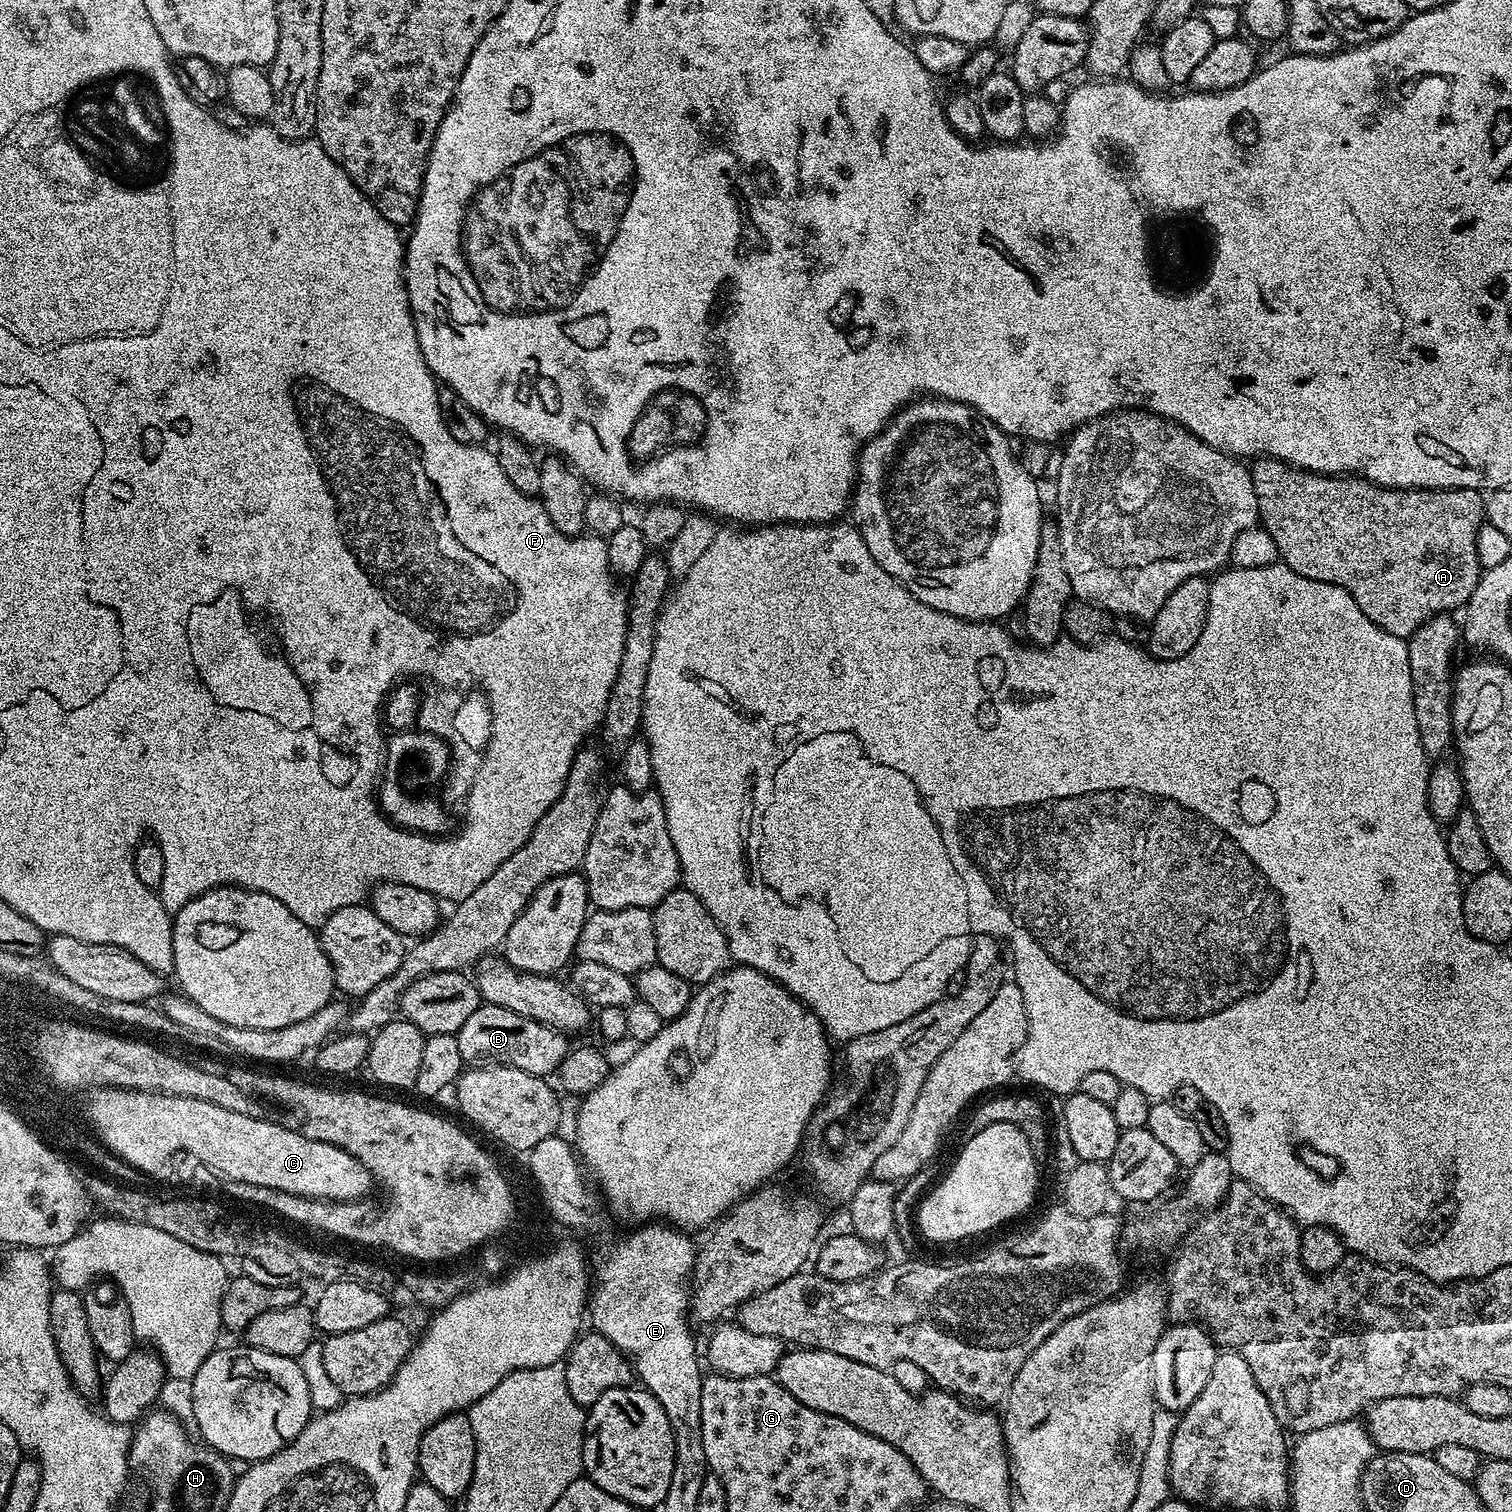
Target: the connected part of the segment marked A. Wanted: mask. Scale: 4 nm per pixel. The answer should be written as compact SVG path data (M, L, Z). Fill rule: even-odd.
M1260 458L1251 465L1250 471L1254 482L1256 495L1256 511L1259 527L1274 540L1277 547L1279 563L1285 564L1294 574L1302 574L1302 578L1314 578L1314 582L1326 582L1346 590L1354 602L1358 602L1358 610L1374 622L1386 634L1409 637L1424 625L1424 621L1432 616L1452 614L1463 609L1468 603L1470 594L1474 594L1474 586L1478 586L1482 571L1476 553L1476 542L1480 525L1485 523L1485 497L1475 488L1383 488L1381 484L1372 484L1362 476L1345 474L1343 476L1320 476L1316 472L1304 472L1301 468L1294 468L1282 460Z

